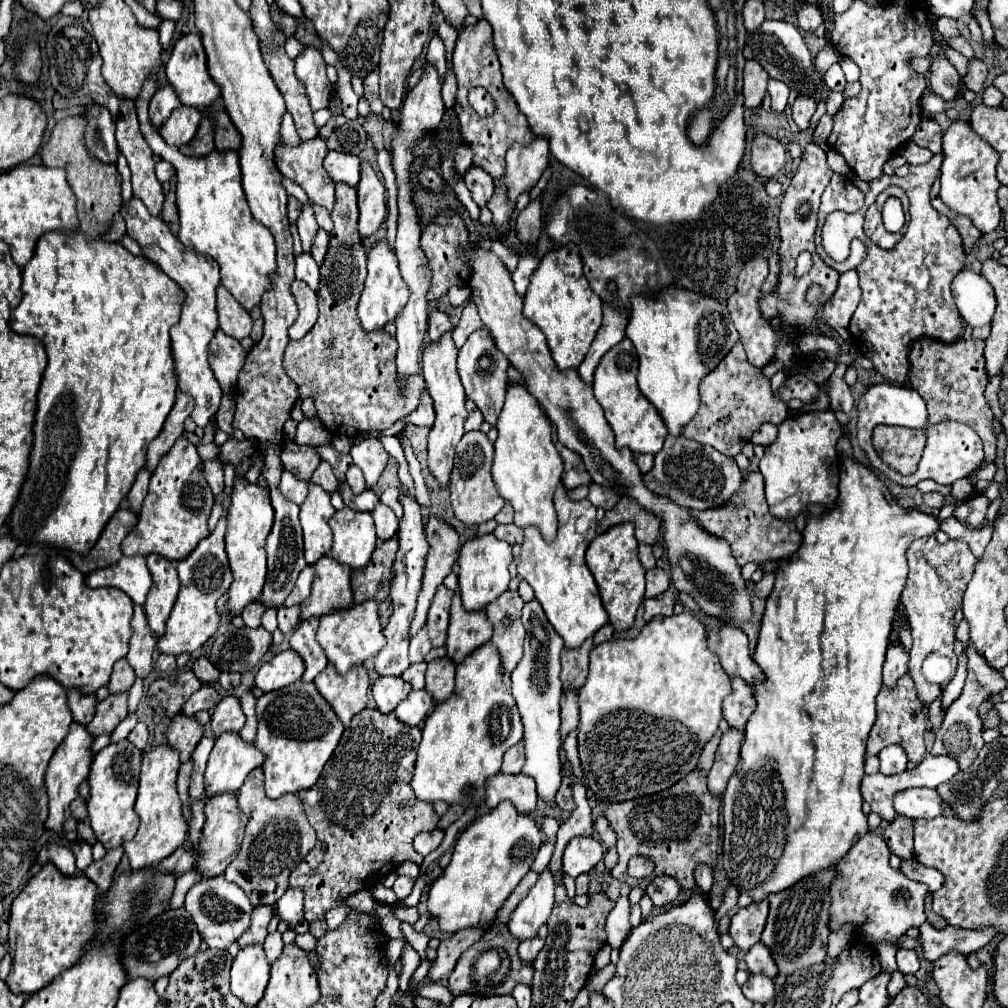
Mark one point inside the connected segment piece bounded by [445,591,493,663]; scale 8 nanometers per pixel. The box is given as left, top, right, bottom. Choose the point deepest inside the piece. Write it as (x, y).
(467, 631)

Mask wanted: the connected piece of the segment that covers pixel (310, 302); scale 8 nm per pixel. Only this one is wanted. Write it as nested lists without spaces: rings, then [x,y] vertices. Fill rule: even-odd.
[[[293,281],[291,291],[299,305],[299,317],[297,317],[295,325],[291,325],[289,337],[301,339],[317,323],[317,313],[319,313],[317,311],[317,293],[311,293],[311,289],[307,289],[305,281]]]

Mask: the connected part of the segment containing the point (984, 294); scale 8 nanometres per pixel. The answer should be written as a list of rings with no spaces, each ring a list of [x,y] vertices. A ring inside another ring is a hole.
[[[963,269],[951,283],[955,305],[969,327],[983,327],[993,321],[995,293],[983,275]]]

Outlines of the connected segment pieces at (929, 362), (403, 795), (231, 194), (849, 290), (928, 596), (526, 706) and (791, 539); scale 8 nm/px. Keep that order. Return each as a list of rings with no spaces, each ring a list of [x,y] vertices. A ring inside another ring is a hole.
[[[919,339],[909,353],[911,387],[927,401],[931,421],[961,421],[977,431],[985,445],[985,461],[995,459],[993,411],[987,405],[983,391],[987,387],[987,371],[983,357],[985,343],[981,339],[957,339],[955,343],[939,343],[935,339]]]
[[[363,709],[363,713],[359,713],[351,721],[351,727],[343,733],[337,749],[323,767],[319,781],[313,787],[297,793],[309,823],[317,831],[317,843],[299,863],[299,867],[291,871],[289,889],[301,889],[305,893],[305,919],[309,923],[323,921],[327,911],[347,905],[347,897],[363,889],[373,889],[401,863],[413,861],[421,865],[423,857],[415,853],[413,837],[421,831],[433,831],[439,817],[435,815],[433,805],[419,801],[409,785],[411,773],[415,769],[419,741],[419,727],[403,725],[393,713],[383,715],[377,709]]]
[[[149,99],[137,105],[139,123],[153,153],[171,161],[177,169],[177,207],[179,207],[179,241],[199,255],[209,255],[219,263],[221,285],[249,311],[261,303],[261,297],[273,287],[271,275],[277,271],[275,241],[271,231],[251,217],[247,197],[241,185],[239,153],[213,151],[207,157],[185,157],[179,149],[167,147],[147,117]]]
[[[847,271],[839,279],[835,295],[823,305],[823,319],[843,339],[849,337],[849,319],[861,301],[861,287],[857,271]]]
[[[923,537],[923,539],[911,543],[911,547],[907,549],[907,561],[909,561],[911,571],[909,571],[905,589],[901,593],[901,603],[905,605],[905,613],[907,613],[907,619],[911,625],[911,633],[913,633],[909,675],[915,681],[915,689],[917,689],[921,705],[927,707],[941,695],[949,682],[933,684],[925,681],[925,677],[921,673],[921,663],[925,661],[925,657],[929,653],[936,653],[950,659],[951,669],[955,675],[958,658],[953,651],[953,645],[957,639],[955,637],[957,625],[963,619],[961,597],[963,597],[963,589],[967,587],[967,583],[973,577],[977,557],[971,553],[969,545],[963,541],[949,539],[947,543],[937,543],[935,537]]]
[[[535,597],[525,603],[521,619],[523,619],[523,625],[527,629],[525,653],[523,653],[523,659],[519,661],[517,669],[511,675],[511,683],[513,683],[511,693],[517,701],[521,721],[523,721],[523,727],[525,727],[525,757],[527,757],[527,763],[523,767],[523,773],[535,779],[539,799],[547,801],[549,805],[555,805],[553,797],[555,797],[555,793],[561,785],[561,761],[559,761],[559,747],[561,747],[561,737],[559,737],[559,697],[561,697],[559,671],[561,671],[561,665],[559,665],[559,655],[561,655],[561,649],[563,649],[563,639],[555,633],[555,629],[551,629],[551,623],[547,621],[545,611]],[[535,627],[541,627],[547,633],[543,673],[539,671],[539,655],[537,655],[539,641],[535,639]]]
[[[749,473],[743,481],[743,493],[735,497],[727,509],[707,509],[703,513],[691,511],[695,519],[713,535],[719,535],[731,543],[733,555],[739,565],[745,563],[767,563],[767,561],[777,561],[783,557],[793,555],[799,545],[801,545],[801,535],[795,529],[793,521],[779,521],[769,513],[765,493],[763,493],[763,477],[761,473]]]

